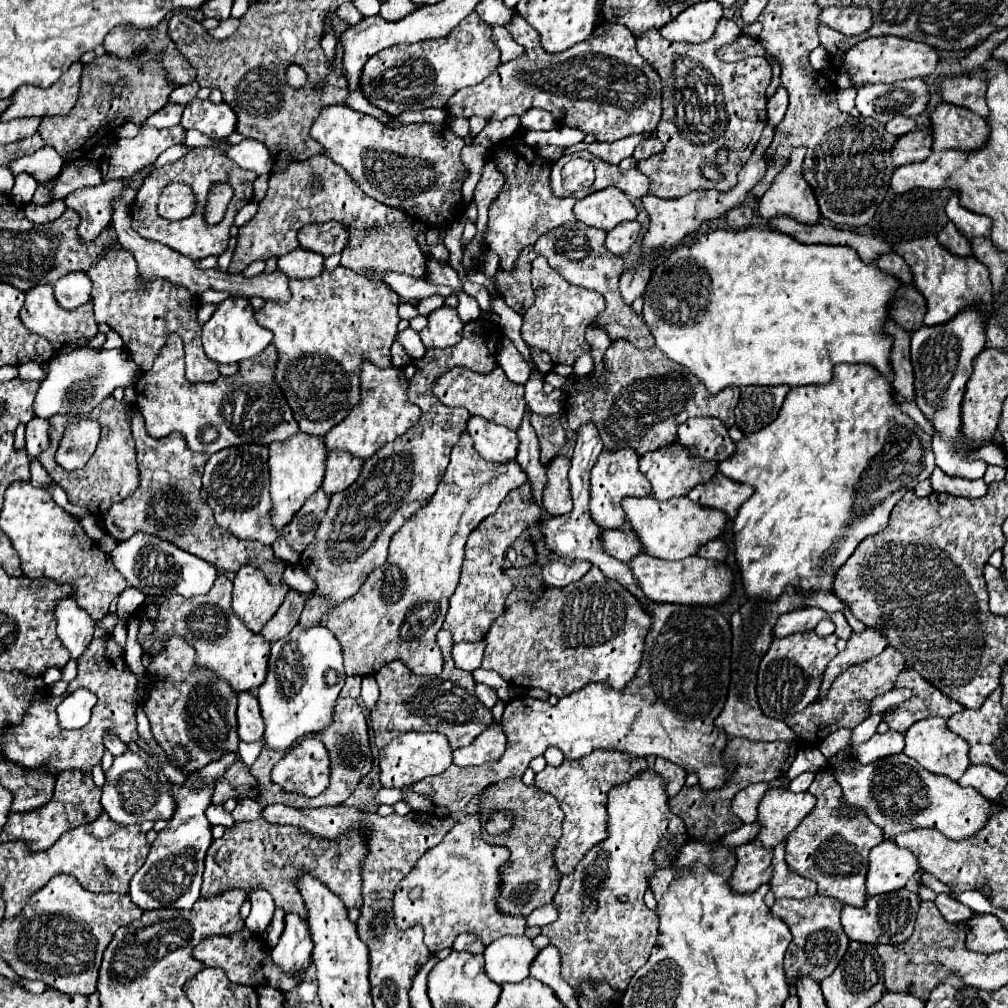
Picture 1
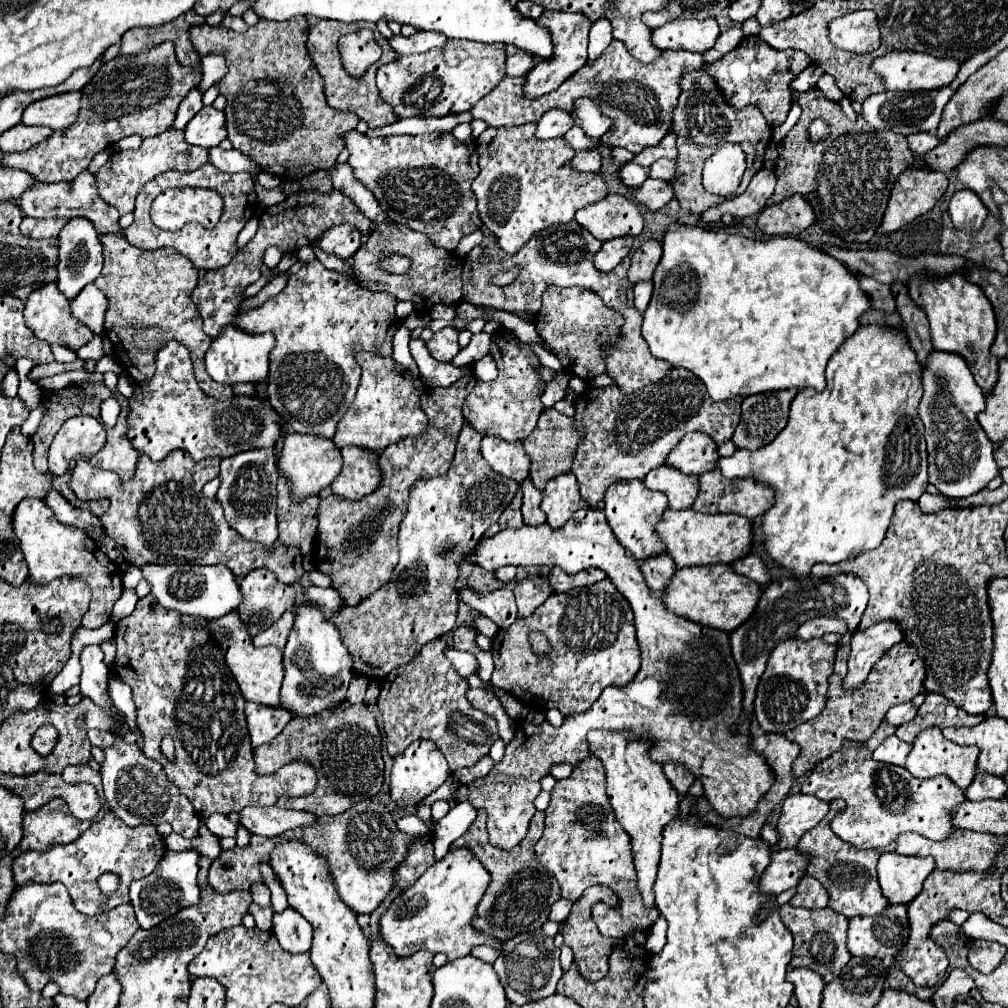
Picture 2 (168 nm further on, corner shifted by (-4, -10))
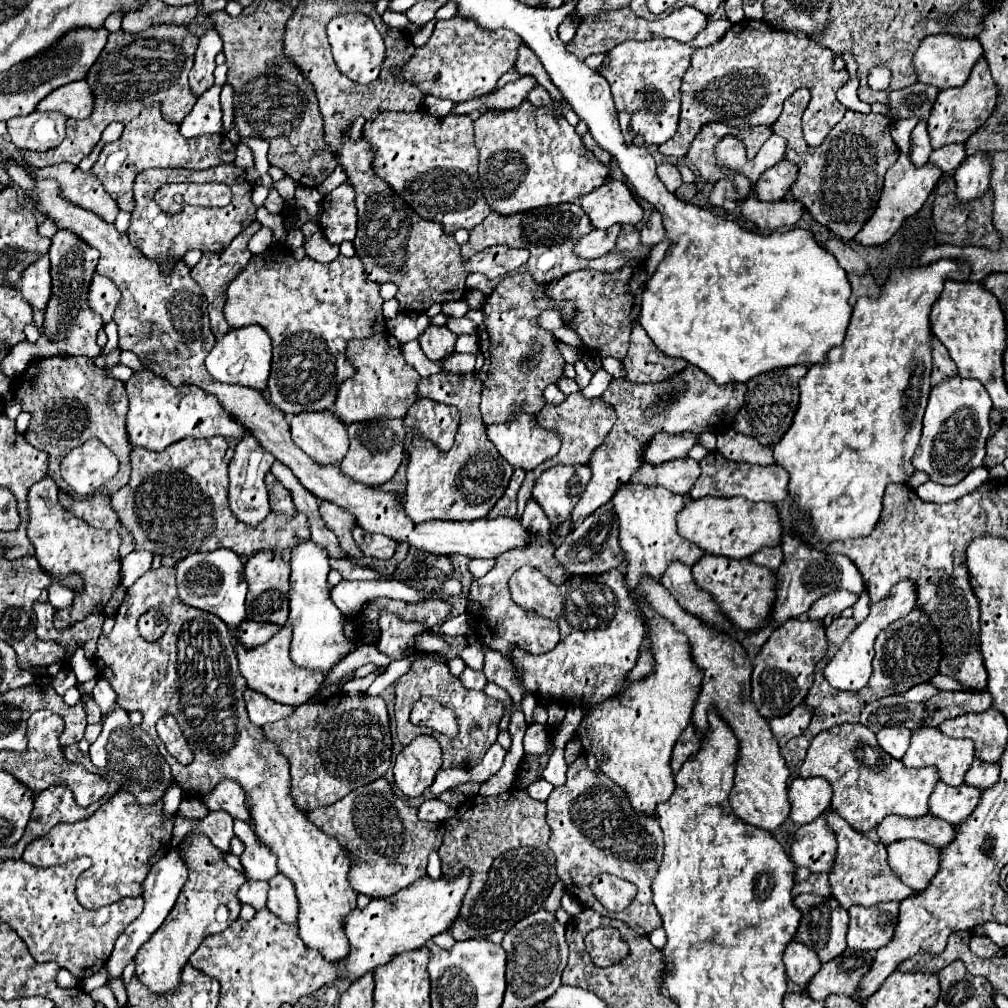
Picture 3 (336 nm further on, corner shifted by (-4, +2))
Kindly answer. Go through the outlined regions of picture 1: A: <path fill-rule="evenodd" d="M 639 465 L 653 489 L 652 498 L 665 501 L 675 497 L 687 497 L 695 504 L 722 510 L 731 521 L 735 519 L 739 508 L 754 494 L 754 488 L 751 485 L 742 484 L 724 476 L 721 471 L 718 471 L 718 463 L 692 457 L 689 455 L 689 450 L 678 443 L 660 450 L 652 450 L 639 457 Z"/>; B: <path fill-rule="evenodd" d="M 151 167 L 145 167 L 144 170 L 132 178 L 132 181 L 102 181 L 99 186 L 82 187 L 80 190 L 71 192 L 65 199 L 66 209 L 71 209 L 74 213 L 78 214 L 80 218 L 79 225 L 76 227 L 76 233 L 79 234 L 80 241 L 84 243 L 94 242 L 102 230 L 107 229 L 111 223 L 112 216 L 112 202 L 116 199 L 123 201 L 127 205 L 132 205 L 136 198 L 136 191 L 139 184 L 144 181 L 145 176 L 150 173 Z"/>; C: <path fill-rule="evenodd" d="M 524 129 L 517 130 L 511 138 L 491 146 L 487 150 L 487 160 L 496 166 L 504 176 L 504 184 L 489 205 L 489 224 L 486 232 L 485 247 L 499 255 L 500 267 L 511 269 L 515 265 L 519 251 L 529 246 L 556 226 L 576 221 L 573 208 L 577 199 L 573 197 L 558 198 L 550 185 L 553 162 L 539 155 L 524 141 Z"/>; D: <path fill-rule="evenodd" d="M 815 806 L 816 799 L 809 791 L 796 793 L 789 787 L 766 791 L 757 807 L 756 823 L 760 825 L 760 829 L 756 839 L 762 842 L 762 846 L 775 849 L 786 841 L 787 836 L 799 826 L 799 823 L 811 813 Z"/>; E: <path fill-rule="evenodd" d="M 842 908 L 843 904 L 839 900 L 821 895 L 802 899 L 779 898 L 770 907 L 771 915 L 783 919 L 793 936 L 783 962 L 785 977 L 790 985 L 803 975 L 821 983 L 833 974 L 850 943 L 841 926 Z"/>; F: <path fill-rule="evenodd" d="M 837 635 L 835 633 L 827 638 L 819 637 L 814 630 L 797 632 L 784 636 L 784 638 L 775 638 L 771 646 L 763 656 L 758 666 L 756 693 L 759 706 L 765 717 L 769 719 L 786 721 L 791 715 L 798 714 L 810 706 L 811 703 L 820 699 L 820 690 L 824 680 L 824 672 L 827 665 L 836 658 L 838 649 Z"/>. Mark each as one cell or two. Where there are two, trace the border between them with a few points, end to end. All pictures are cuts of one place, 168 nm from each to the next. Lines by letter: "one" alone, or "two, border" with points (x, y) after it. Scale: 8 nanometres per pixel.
A: two, border (717, 470), (709, 479), (698, 483), (686, 496)
B: one
C: one
D: one
E: one
F: one

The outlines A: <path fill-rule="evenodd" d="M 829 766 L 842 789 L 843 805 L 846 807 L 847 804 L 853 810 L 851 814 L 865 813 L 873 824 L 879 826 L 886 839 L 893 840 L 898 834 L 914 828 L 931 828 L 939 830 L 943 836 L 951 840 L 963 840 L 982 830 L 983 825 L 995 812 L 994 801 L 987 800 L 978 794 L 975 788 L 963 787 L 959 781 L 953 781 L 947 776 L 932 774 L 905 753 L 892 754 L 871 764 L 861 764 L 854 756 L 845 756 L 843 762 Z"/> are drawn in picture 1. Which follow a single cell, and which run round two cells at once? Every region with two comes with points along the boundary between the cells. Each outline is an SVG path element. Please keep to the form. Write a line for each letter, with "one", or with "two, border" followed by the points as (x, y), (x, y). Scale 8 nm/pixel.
A: one

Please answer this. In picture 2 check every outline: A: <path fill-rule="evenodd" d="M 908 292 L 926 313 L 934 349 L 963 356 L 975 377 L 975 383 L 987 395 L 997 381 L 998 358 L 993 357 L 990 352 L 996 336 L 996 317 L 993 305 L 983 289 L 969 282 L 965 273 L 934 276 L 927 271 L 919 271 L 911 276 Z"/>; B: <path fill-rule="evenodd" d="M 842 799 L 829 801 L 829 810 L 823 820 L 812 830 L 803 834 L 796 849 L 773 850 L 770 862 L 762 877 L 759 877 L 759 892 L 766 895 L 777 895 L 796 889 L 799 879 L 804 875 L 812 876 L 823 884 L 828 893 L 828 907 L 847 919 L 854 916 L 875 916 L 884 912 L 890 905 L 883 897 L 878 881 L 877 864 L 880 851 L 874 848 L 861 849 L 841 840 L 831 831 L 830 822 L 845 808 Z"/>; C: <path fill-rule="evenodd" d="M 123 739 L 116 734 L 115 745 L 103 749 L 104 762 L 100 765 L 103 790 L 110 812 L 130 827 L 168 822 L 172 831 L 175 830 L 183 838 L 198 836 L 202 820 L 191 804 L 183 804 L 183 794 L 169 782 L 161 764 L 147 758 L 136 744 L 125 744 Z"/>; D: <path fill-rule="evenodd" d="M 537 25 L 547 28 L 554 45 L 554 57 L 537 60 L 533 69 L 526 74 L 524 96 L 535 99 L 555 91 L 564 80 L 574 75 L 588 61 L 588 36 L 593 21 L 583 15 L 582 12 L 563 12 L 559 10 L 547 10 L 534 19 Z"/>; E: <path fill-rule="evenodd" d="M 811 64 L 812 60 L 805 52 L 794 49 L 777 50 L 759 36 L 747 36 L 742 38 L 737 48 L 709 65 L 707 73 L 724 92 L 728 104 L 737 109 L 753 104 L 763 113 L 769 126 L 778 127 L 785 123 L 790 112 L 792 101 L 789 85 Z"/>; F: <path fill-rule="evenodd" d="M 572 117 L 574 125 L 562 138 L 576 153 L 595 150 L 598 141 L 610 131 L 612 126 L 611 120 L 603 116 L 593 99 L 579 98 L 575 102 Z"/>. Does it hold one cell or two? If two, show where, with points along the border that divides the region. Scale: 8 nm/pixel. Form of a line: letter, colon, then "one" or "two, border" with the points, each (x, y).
A: one
B: two, border (796, 848), (806, 858), (806, 865), (803, 869), (804, 874)
C: one
D: one
E: one
F: two, border (574, 125), (576, 124), (591, 138), (598, 140)

